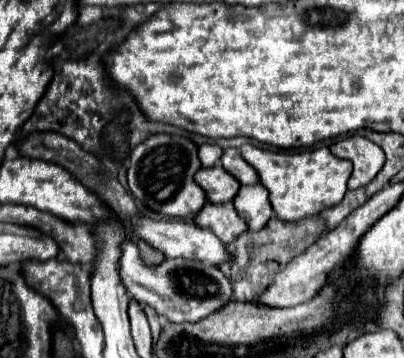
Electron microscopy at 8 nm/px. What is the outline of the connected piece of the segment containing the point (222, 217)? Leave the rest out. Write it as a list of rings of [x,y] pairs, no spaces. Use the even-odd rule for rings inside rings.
[[[208,202],[198,212],[194,222],[200,228],[210,228],[224,244],[234,242],[242,232],[248,230],[248,226],[244,224],[244,220],[240,220],[232,202],[226,202],[226,204],[210,204]]]

